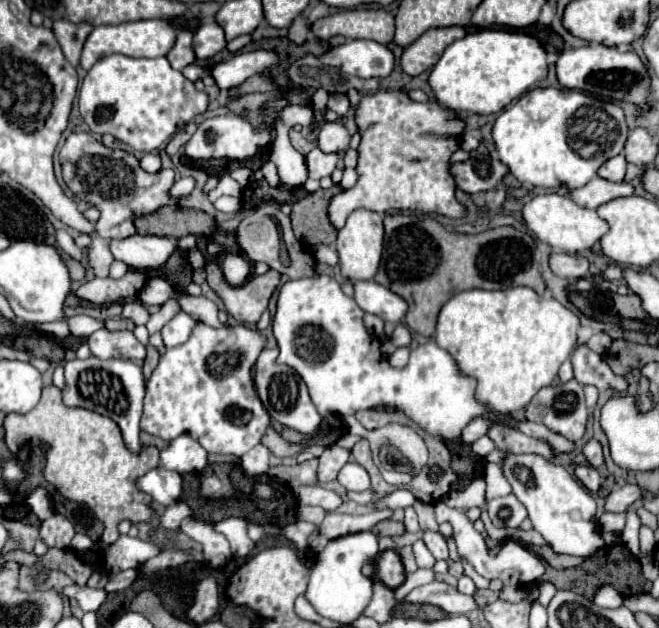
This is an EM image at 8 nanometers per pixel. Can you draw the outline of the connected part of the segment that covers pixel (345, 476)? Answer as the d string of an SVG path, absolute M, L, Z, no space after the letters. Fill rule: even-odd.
M346 463L338 473L338 483L348 491L364 491L370 489L368 471L358 463Z

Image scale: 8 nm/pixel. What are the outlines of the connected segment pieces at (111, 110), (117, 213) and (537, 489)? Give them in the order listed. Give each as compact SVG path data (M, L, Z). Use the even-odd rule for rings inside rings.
M108 55L86 73L78 91L78 109L92 133L110 133L118 141L144 153L162 149L192 117L204 113L206 105L206 93L196 91L194 83L172 69L166 57L134 59Z
M72 133L60 149L60 163L62 177L70 191L78 199L86 199L100 209L100 219L96 221L96 235L92 235L92 245L88 249L88 261L96 277L106 277L108 267L114 261L112 253L108 251L108 241L114 237L122 239L134 235L134 217L154 213L158 207L168 203L176 203L176 199L170 199L166 195L166 191L174 183L174 171L164 169L150 175L140 169L140 163L132 153L126 153L122 149L108 149L100 141L96 141L92 133Z
M508 455L502 467L512 485L512 493L528 509L532 527L556 553L594 557L606 545L596 527L596 501L562 465L554 465L542 455Z

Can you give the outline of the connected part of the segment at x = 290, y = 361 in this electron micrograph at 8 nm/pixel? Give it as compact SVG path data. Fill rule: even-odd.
M302 277L286 281L280 287L276 315L272 319L272 331L280 349L276 361L298 371L322 415L332 411L352 415L360 409L388 405L404 411L422 425L422 429L442 441L458 439L462 429L476 415L488 413L492 423L500 421L494 411L474 399L476 381L460 375L456 361L452 361L452 357L448 357L434 341L418 345L412 351L412 361L402 369L394 369L382 357L380 347L366 331L362 317L364 311L352 297L342 293L334 277ZM306 327L314 329L310 337L302 335ZM414 355L418 357L414 359Z

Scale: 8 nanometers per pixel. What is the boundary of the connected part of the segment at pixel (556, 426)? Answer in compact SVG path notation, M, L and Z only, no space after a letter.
M568 381L540 389L526 407L526 419L548 425L548 429L572 441L582 439L588 421L582 385L578 381Z

